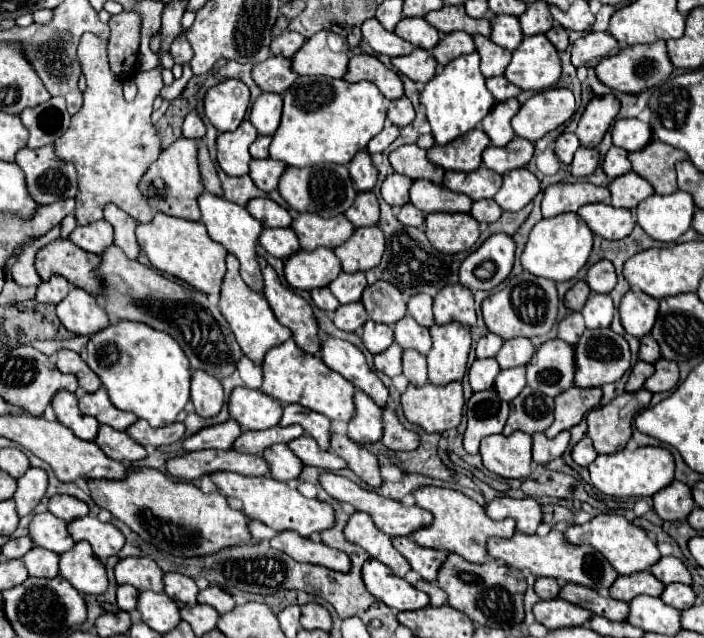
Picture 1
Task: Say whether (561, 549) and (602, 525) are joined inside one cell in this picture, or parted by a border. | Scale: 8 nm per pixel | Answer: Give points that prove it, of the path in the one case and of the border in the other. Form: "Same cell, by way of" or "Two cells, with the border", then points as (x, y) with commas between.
Two cells, with the border (563, 532), (570, 543), (574, 545), (590, 544), (594, 549), (597, 549), (614, 566), (619, 576)

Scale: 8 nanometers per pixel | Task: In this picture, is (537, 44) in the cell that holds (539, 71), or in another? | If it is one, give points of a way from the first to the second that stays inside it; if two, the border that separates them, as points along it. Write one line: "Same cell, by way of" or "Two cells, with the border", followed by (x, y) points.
Same cell, by way of (537, 58)

